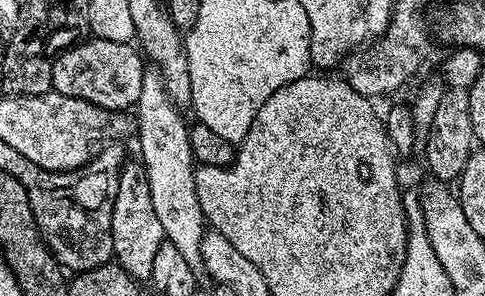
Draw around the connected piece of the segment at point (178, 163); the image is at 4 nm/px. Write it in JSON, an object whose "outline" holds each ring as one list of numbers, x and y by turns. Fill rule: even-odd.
{"outline":[[156,69,145,70,142,77,142,93,138,97,134,108,134,119,138,124,138,135,140,131,140,155,138,155,138,159,144,165,144,172,150,185,150,197,154,200,154,213,158,216,158,221,162,225,165,240,174,244,182,252,182,257,186,257,190,269,194,269,194,273,200,277,205,274,204,258,202,257,202,237,206,230,206,220,202,213,202,205,198,205,196,167,194,166,190,141,188,140,189,124,184,123,180,113,182,113,181,108,173,103,172,99,167,95,160,72]]}

